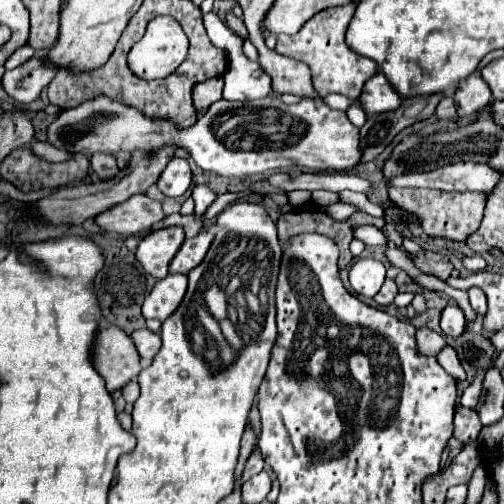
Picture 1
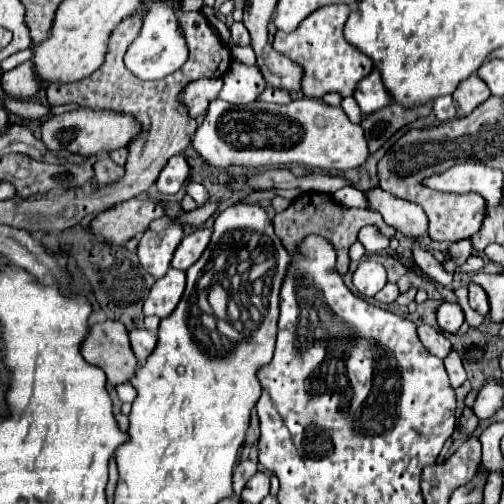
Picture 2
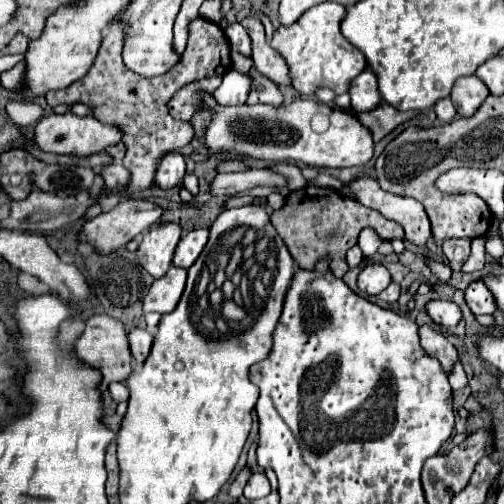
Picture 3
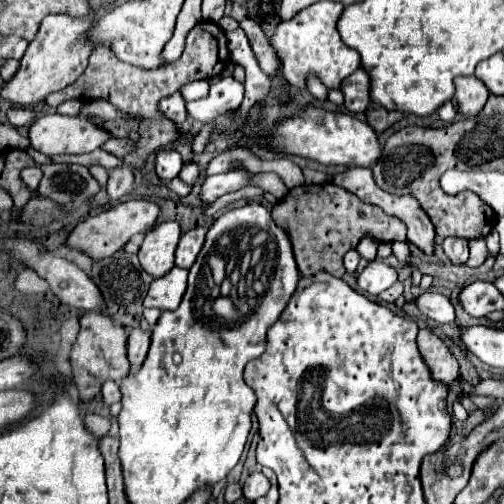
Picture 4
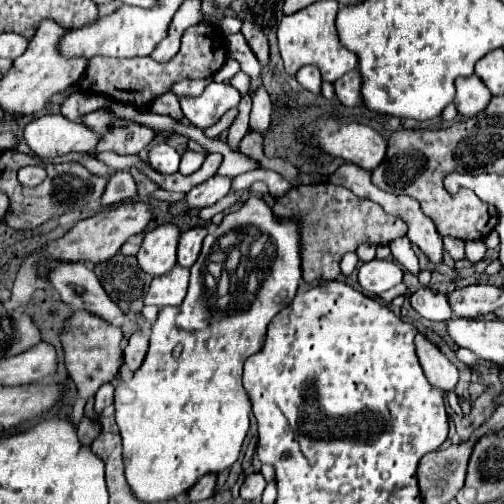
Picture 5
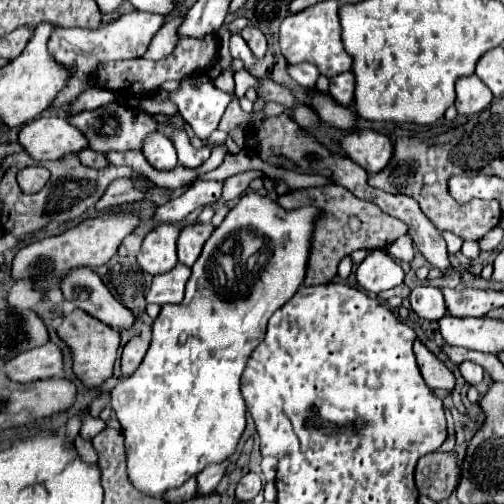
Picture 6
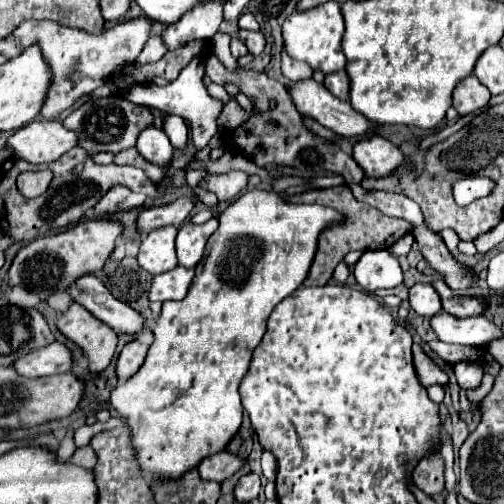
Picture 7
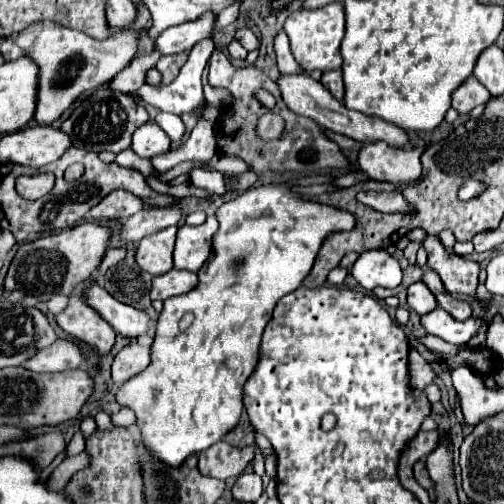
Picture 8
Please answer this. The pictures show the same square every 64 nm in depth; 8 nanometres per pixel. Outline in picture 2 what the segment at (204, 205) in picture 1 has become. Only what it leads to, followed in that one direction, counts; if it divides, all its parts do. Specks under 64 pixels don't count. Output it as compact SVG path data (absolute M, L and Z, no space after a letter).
M188 182L186 192L194 198L194 202L196 202L198 206L204 206L204 204L208 202L208 190L206 190L202 184L198 184L198 182Z

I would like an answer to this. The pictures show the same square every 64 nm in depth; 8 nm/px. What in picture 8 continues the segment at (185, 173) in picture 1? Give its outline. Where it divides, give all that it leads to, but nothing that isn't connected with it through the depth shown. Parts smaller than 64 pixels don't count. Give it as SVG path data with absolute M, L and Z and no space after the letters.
M146 122L144 126L140 126L132 138L132 150L142 158L160 156L160 154L168 152L170 144L172 142L170 142L168 134L162 132L162 128L154 122Z

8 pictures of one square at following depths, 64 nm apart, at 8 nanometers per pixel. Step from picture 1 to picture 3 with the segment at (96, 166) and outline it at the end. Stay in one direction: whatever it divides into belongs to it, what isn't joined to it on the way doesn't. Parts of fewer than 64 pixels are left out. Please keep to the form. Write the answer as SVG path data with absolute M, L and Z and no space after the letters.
M106 164L98 174L102 176L108 192L120 192L130 180L130 172L122 164Z

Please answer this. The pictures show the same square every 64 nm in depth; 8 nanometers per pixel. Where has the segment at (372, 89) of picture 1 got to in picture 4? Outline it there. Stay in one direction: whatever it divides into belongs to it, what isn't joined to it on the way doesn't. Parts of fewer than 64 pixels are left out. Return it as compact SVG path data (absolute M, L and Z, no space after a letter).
M364 68L356 70L352 76L348 76L342 82L342 92L344 92L344 106L350 112L364 112L370 106L370 80L368 74L364 72Z

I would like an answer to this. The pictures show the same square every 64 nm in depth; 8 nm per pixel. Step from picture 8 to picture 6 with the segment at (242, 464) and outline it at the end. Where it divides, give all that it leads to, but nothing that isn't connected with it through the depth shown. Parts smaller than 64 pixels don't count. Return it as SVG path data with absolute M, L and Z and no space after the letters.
M222 462L222 464L210 464L208 468L204 468L198 476L196 476L196 482L198 482L198 496L208 496L216 490L218 482L222 480L224 472L226 472L226 466L228 462Z

